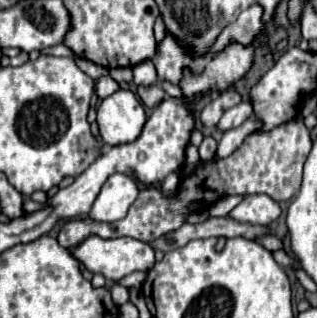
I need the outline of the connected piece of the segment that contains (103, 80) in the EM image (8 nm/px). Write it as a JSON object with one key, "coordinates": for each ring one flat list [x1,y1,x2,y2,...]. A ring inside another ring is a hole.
{"coordinates":[[103,75,103,77,95,79,95,83,93,83,93,91,95,91,95,95,97,95,99,99,109,97,109,95,115,93,117,89,119,89,119,83,113,81,109,75]]}

